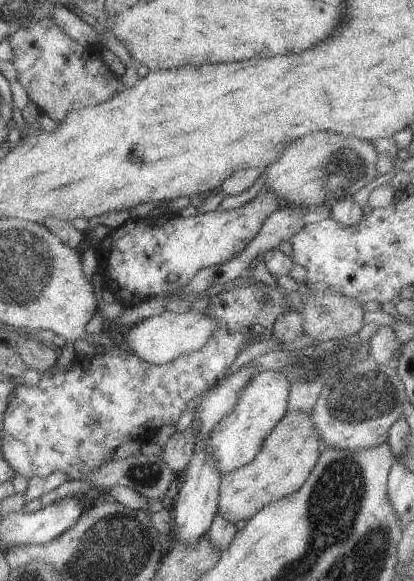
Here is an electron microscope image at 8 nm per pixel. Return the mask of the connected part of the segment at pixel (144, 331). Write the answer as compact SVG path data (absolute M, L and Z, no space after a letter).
M164 310L146 320L131 326L123 336L123 345L128 352L135 354L140 360L153 365L168 364L178 357L190 355L209 341L215 329L215 321L200 311L173 313Z

